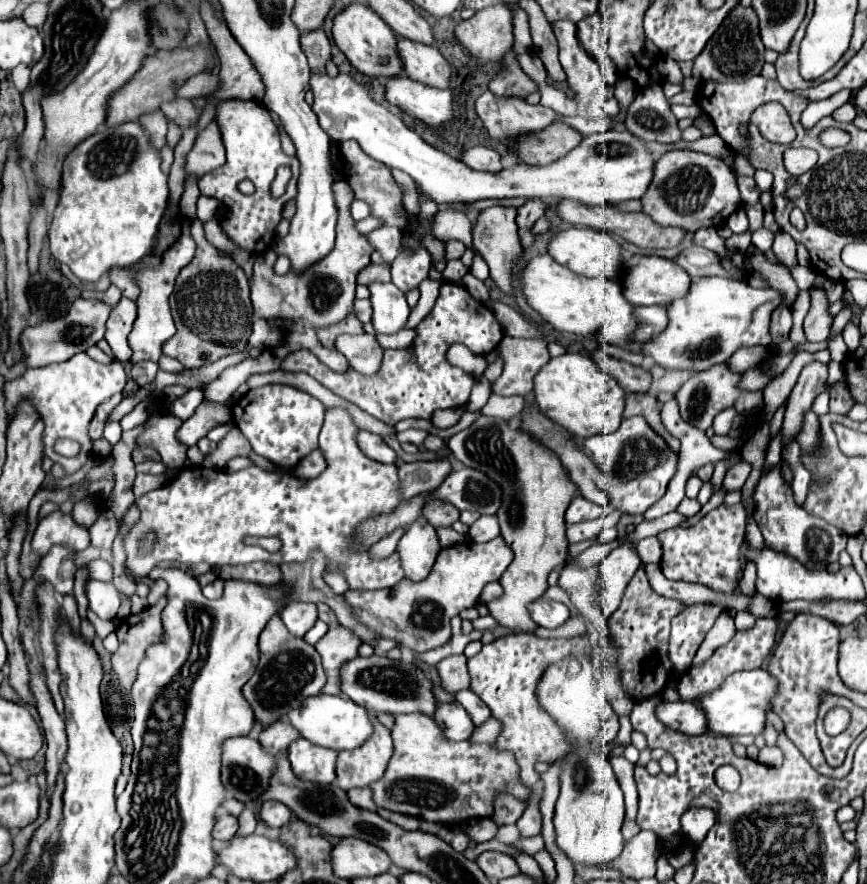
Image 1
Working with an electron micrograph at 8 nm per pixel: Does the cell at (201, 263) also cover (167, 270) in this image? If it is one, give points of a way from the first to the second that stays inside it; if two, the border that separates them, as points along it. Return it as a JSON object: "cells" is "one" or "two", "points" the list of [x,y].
{"cells":"two","points":[[175,324],[171,315],[169,299],[180,270],[192,261],[196,251],[196,243],[190,234],[189,220]]}

